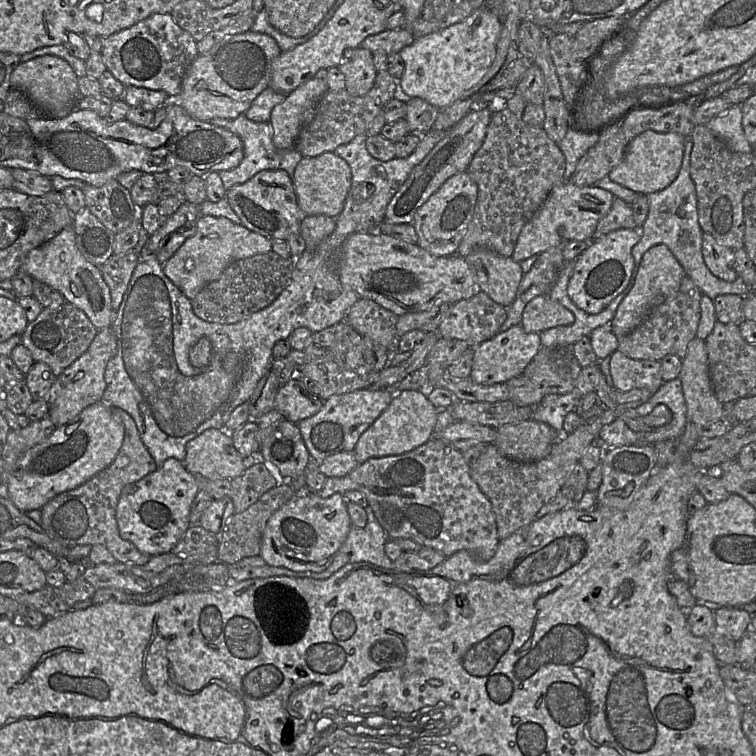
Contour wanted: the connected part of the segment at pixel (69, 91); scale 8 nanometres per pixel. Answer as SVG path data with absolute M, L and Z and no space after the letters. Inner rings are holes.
M44 55L27 62L20 62L11 73L11 87L20 90L40 111L42 116L61 119L68 116L78 106L78 77L64 59Z

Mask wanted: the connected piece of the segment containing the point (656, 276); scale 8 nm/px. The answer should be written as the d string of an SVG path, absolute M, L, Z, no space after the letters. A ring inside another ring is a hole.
M657 244L648 249L642 257L632 289L621 301L610 322L616 338L620 339L629 334L642 323L652 309L673 298L685 276L684 269L666 245Z

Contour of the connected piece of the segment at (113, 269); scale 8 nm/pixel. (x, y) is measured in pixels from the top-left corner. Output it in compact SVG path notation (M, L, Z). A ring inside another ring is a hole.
M129 251L124 255L113 256L99 267L106 284L109 286L111 307L114 311L119 309L138 263L139 257Z

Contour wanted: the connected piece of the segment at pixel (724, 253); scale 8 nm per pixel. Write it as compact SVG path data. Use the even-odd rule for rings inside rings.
M703 232L702 255L710 272L726 282L734 282L738 274L734 270L735 250L720 245L715 238Z

